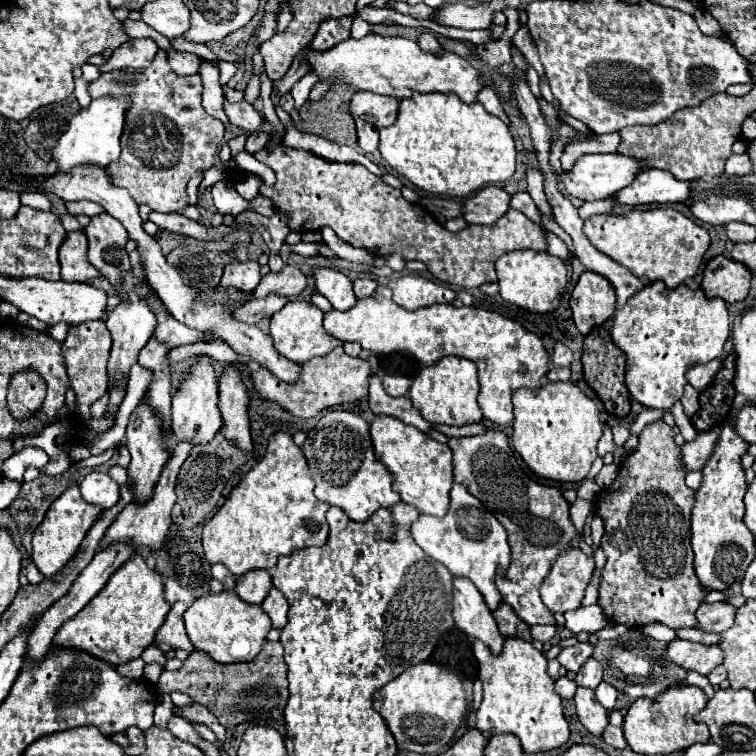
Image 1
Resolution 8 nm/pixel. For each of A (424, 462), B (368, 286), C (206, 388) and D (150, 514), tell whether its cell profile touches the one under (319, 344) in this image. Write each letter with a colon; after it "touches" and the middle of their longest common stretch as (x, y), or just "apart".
A: apart
B: apart
C: apart
D: apart

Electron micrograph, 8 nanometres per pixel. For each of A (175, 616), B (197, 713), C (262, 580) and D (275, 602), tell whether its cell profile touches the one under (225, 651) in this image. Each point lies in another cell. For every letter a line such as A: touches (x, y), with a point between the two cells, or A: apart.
A: touches (185, 628)
B: apart
C: touches (244, 600)
D: touches (267, 615)

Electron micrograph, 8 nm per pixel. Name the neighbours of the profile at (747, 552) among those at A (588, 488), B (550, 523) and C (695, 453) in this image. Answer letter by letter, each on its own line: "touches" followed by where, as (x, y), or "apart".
A: apart
B: apart
C: touches (712, 450)

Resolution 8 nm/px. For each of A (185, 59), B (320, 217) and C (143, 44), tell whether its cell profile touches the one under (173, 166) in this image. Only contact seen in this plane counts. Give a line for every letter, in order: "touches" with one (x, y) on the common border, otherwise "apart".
A: touches (177, 73)
B: apart
C: touches (133, 67)

